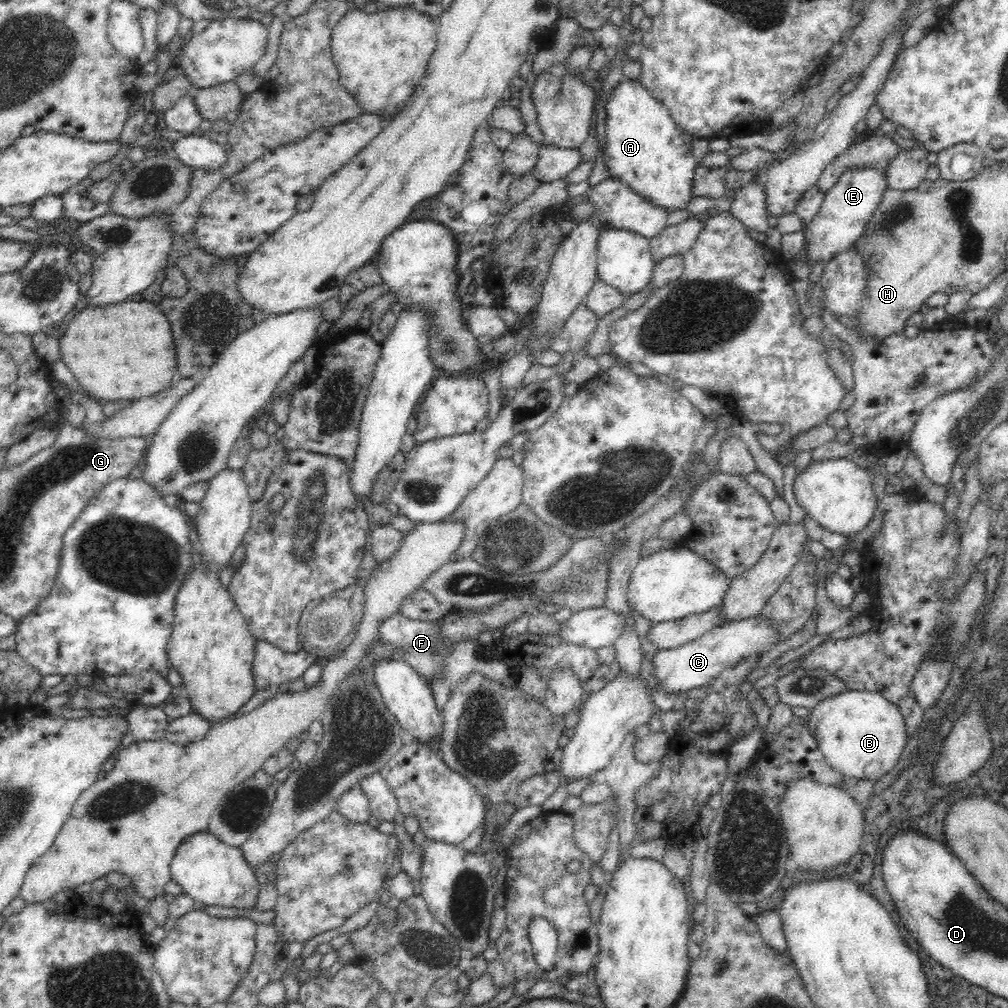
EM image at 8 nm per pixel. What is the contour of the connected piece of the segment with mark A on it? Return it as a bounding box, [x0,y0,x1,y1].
[603,77,698,210]

